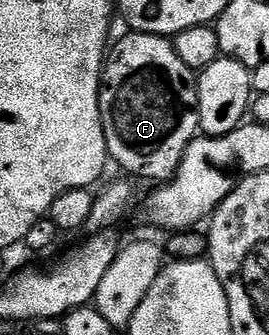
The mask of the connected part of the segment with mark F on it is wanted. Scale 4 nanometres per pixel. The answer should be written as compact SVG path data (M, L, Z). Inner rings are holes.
M127 32L106 55L99 88L99 111L110 161L139 178L148 178L151 184L166 184L174 178L185 148L200 133L199 79L196 71L191 70L189 64L184 64L181 56L177 56L170 37Z

